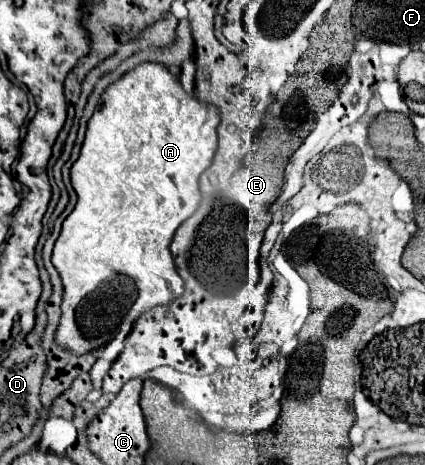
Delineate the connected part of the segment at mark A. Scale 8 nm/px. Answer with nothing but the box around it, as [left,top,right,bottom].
[52,64,218,354]

